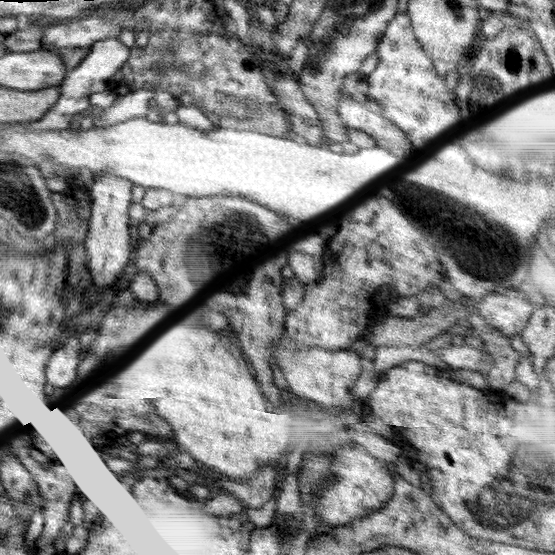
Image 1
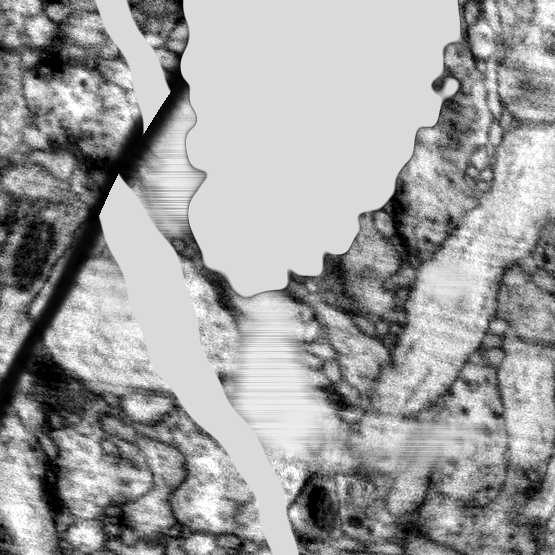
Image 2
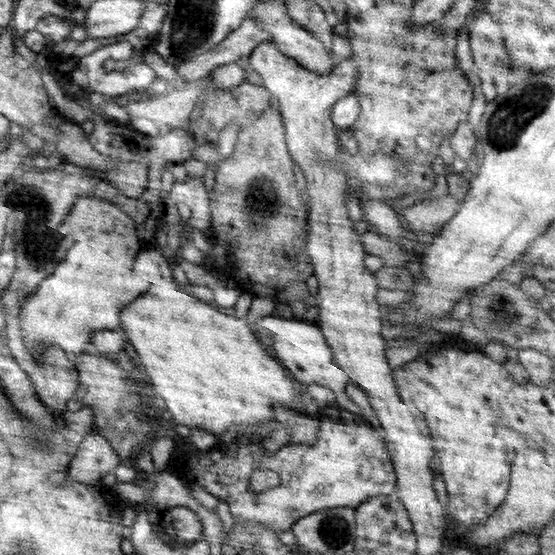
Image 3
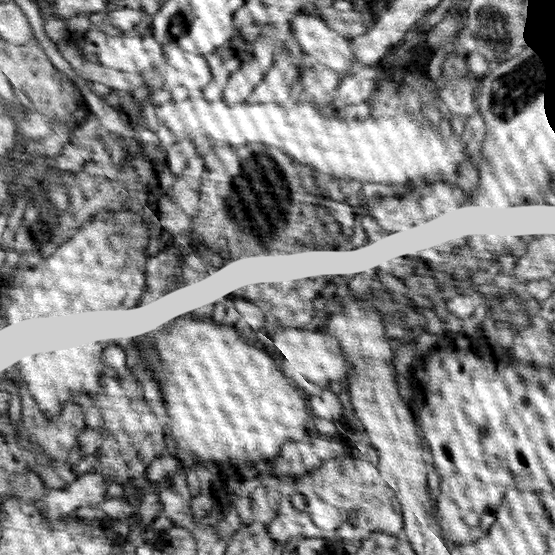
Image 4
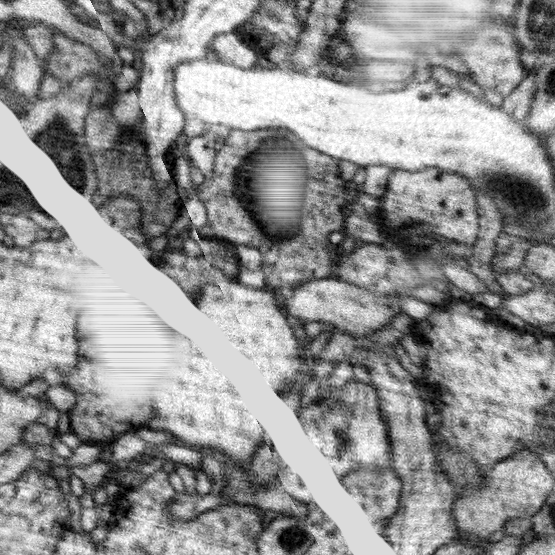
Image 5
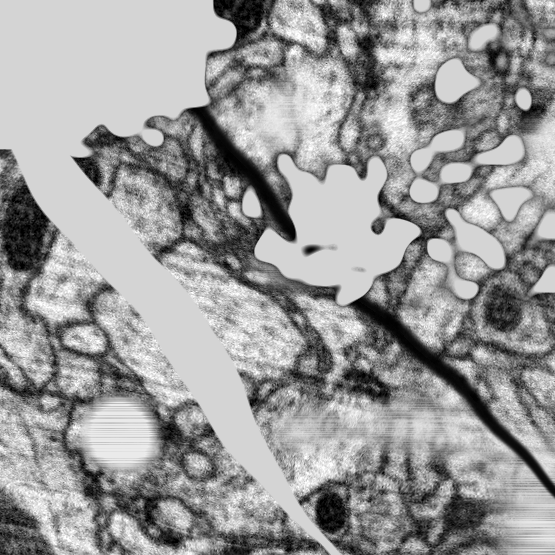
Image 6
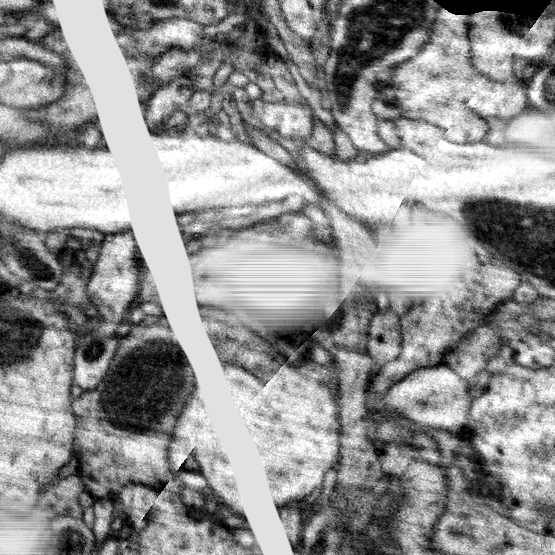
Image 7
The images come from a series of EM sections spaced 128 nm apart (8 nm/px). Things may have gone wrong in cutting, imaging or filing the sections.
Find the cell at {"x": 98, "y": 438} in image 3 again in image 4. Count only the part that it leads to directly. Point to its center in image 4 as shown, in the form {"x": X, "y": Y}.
{"x": 90, "y": 489}

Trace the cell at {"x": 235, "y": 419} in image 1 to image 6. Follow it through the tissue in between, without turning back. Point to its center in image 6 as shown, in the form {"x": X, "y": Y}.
{"x": 230, "y": 325}

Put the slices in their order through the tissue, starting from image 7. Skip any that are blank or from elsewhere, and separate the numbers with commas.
7, 1, 5, 4, 3, 6, 2

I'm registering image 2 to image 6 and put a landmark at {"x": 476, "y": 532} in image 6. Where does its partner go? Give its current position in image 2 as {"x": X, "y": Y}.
{"x": 464, "y": 538}

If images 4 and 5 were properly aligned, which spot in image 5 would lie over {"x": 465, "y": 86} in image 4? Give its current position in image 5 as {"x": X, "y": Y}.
{"x": 507, "y": 74}

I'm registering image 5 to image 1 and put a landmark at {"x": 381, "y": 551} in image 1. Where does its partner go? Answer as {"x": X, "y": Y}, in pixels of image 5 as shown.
{"x": 410, "y": 509}

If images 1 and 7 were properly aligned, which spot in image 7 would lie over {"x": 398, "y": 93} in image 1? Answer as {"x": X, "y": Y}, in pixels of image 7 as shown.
{"x": 437, "y": 99}

